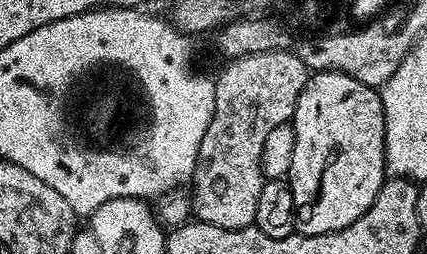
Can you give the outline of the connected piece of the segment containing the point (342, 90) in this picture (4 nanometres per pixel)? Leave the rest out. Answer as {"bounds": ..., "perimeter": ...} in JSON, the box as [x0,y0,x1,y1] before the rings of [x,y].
{"bounds":[287,71,387,237],"perimeter":[[[328,71],[314,72],[303,87],[303,91],[295,103],[295,111],[293,112],[291,124],[295,131],[295,151],[291,155],[291,167],[289,168],[287,184],[289,190],[293,193],[296,232],[310,237],[311,235],[334,233],[343,227],[347,227],[351,223],[355,223],[355,219],[362,217],[371,207],[371,203],[375,203],[375,199],[381,190],[381,185],[387,179],[387,170],[385,167],[385,112],[383,111],[380,92],[378,92],[374,86],[359,83],[359,79],[355,79],[346,73],[331,73]]]}

